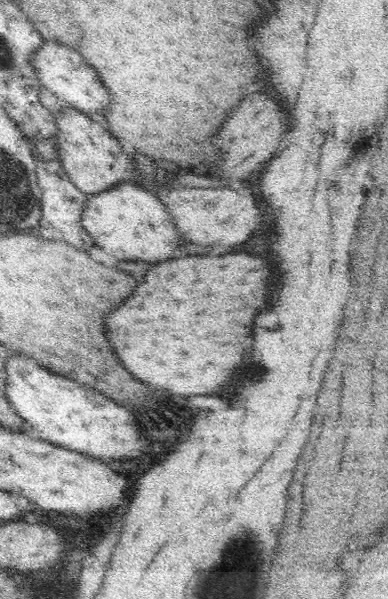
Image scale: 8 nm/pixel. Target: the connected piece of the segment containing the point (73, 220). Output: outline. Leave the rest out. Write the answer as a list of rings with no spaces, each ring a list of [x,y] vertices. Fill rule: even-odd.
[[[36,155],[37,165],[36,179],[42,191],[41,202],[41,221],[37,226],[40,235],[46,239],[63,240],[74,248],[88,252],[92,245],[96,245],[94,239],[84,230],[81,224],[81,210],[87,201],[87,194],[76,188],[58,159],[44,159]]]

